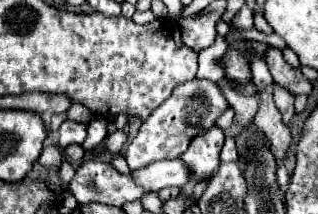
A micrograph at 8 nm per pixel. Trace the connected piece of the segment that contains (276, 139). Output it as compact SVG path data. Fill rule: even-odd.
M271 87L261 93L257 91L257 95L261 97L261 107L257 111L255 125L259 125L259 131L265 135L267 147L269 147L271 155L275 157L275 161L283 163L293 139L291 139L289 125L283 123L283 117L271 99L271 91L273 91Z

